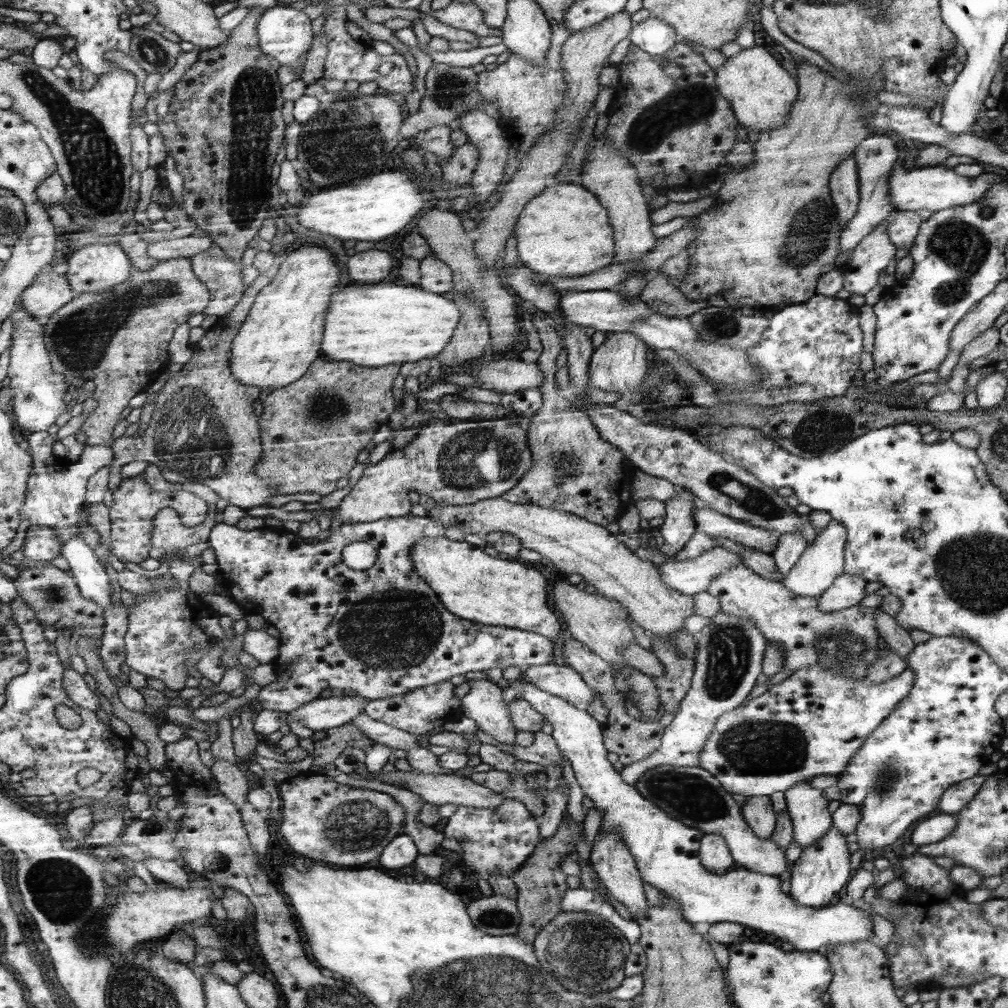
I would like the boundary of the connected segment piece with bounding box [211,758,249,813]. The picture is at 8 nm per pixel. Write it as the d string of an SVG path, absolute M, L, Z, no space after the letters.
M214 758L214 765L211 769L221 785L220 791L236 804L238 811L241 813L242 805L247 800L249 788L248 779L240 770L240 766L236 763L228 763L228 761Z

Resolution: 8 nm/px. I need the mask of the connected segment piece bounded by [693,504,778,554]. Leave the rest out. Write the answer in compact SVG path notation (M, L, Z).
M694 505L693 515L697 528L708 536L721 536L744 546L768 554L777 547L777 533L754 527L735 518L720 514L708 508Z

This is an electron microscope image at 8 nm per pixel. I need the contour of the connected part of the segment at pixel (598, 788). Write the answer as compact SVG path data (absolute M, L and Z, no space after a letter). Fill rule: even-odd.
M522 673L515 687L519 691L518 698L526 700L552 724L552 738L562 756L570 761L585 796L594 801L592 809L598 809L603 814L595 840L600 840L606 833L618 833L633 853L642 880L658 888L664 898L676 900L686 920L692 924L735 922L747 929L765 932L780 944L790 942L796 950L822 954L830 945L871 940L872 921L864 909L845 903L826 908L806 908L780 889L779 877L755 873L740 865L724 874L710 872L701 863L700 857L701 838L705 833L670 817L665 809L646 800L612 768L612 762L606 758L608 751L602 744L602 728L585 708L574 706L530 682L524 682Z

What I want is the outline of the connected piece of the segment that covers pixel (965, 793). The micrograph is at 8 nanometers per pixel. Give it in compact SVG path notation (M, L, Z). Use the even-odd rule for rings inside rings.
M978 774L947 788L939 800L938 812L936 814L946 813L956 815L976 796L976 793L982 788L986 779L986 776Z

